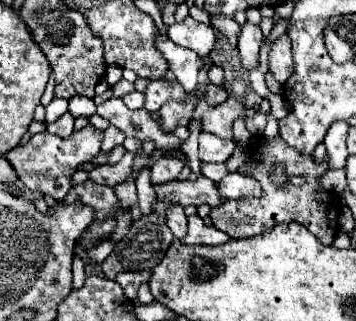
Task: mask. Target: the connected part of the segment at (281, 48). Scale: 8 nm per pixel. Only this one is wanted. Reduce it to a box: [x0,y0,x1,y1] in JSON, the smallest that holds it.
[268,34,292,84]

